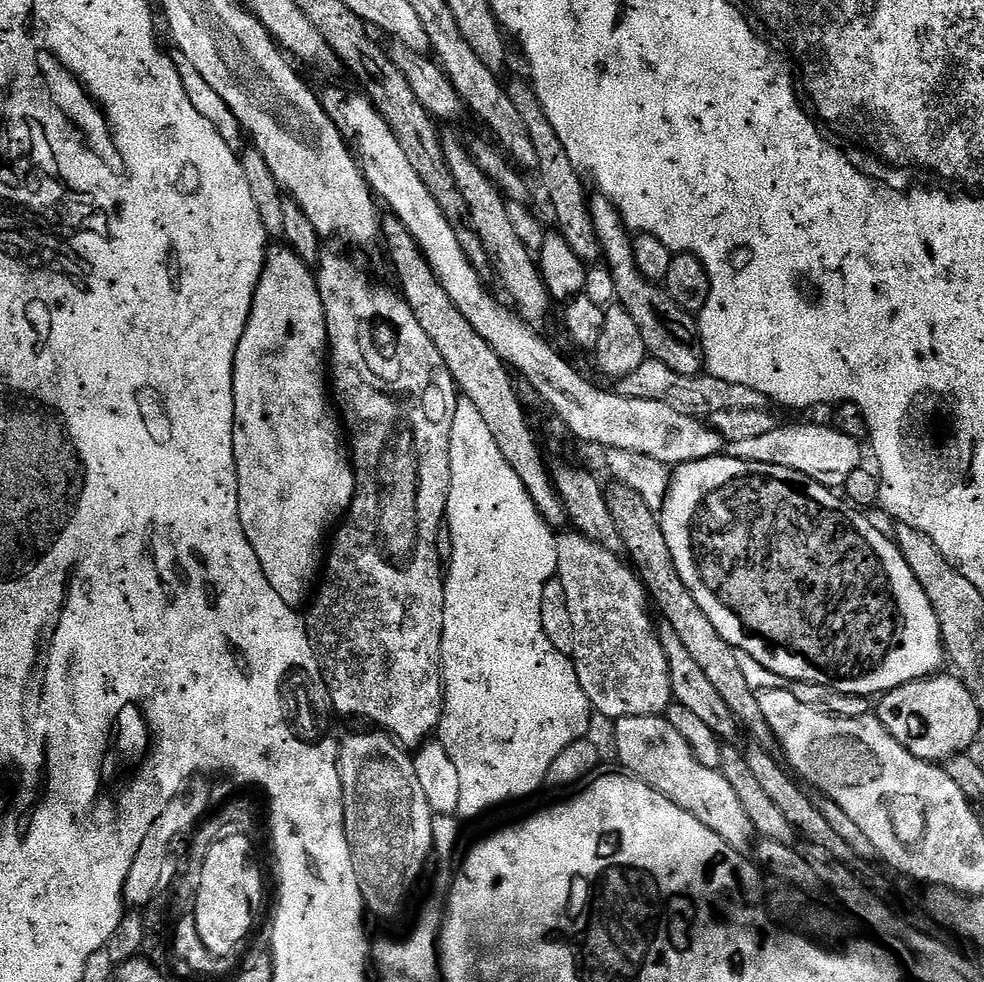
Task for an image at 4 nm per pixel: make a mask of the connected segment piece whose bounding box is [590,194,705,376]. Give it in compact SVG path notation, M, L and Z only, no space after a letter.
M596 194L591 197L590 207L596 237L600 242L603 263L608 263L608 272L612 275L612 288L616 291L619 307L624 308L634 318L642 340L648 347L648 356L678 370L687 376L699 376L705 371L704 340L700 336L697 317L686 311L668 292L663 283L648 280L638 268L632 245L633 233L625 224L616 205L605 196Z

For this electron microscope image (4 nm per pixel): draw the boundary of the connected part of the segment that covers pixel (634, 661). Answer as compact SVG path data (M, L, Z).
M579 530L568 531L561 531L556 537L556 576L566 590L566 606L570 606L570 618L574 621L574 646L570 655L576 665L578 682L582 682L582 690L588 695L589 705L612 708L617 704L620 710L635 710L637 713L667 709L674 698L670 666L662 650L657 625L652 625L652 616L648 613L650 593L644 581L627 563L624 565L619 560L621 557L617 553L602 547Z

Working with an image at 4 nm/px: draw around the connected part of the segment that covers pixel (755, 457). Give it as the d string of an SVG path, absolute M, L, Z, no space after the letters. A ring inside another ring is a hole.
M781 423L774 430L770 430L770 434L729 443L726 452L729 456L737 456L739 460L786 466L807 476L815 476L821 482L833 482L832 480L842 482L850 474L854 474L856 468L861 467L860 447L862 447L861 441L839 432L835 426L828 425L827 428L824 424Z

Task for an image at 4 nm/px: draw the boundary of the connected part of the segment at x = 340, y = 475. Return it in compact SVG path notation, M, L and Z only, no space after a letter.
M288 246L273 247L264 257L264 269L260 275L258 286L254 290L254 302L246 322L246 330L238 342L238 350L234 358L232 371L232 393L234 394L234 462L238 470L238 514L242 522L242 530L254 546L254 554L258 554L258 562L262 562L262 570L278 593L278 598L291 608L299 609L309 603L322 568L322 549L330 529L347 513L356 493L356 470L352 466L350 444L346 439L346 429L330 399L330 353L328 351L328 327L326 314L322 306L322 294L318 290L316 272L296 252Z

